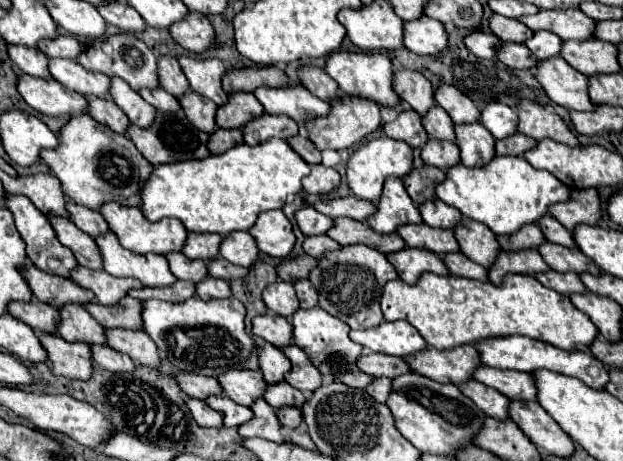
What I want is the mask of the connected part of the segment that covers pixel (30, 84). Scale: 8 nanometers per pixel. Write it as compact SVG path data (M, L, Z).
M29 75L19 77L19 93L39 113L51 117L75 117L89 113L89 103L83 95L67 91L55 79L35 79Z

